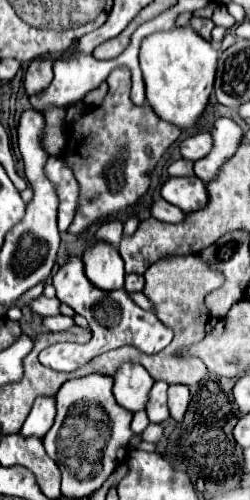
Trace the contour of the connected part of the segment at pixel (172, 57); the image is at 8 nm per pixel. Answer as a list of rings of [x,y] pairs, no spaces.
[[[175,26],[173,30],[147,36],[141,44],[139,62],[147,88],[147,102],[151,104],[155,114],[181,130],[193,128],[205,112],[213,92],[217,50],[201,36],[195,36],[195,32],[191,32],[191,26]]]

